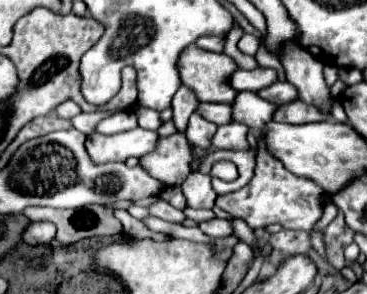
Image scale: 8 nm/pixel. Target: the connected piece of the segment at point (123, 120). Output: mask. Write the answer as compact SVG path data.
M119 112L111 118L105 118L103 122L99 122L97 132L101 134L117 134L117 132L125 132L125 130L133 130L137 126L137 116L135 112Z

